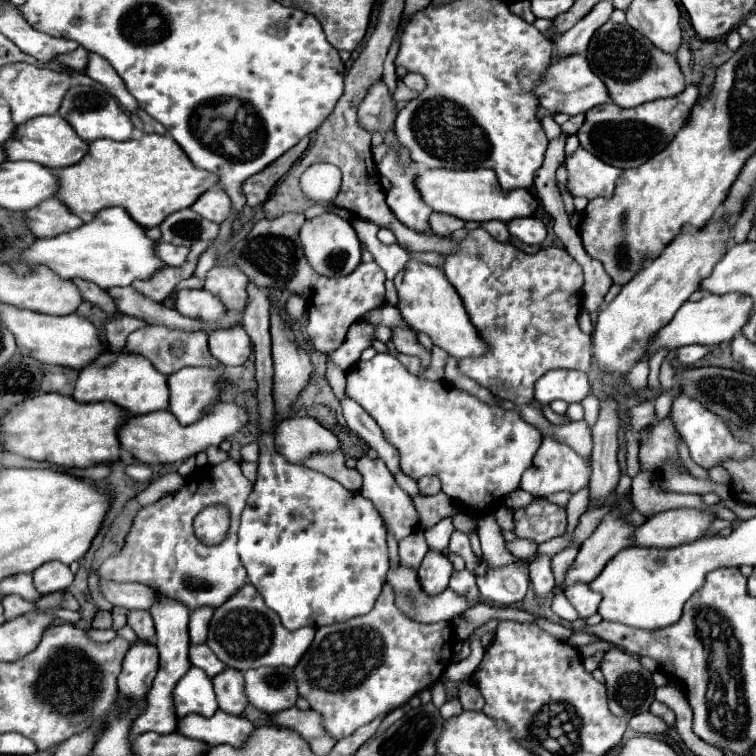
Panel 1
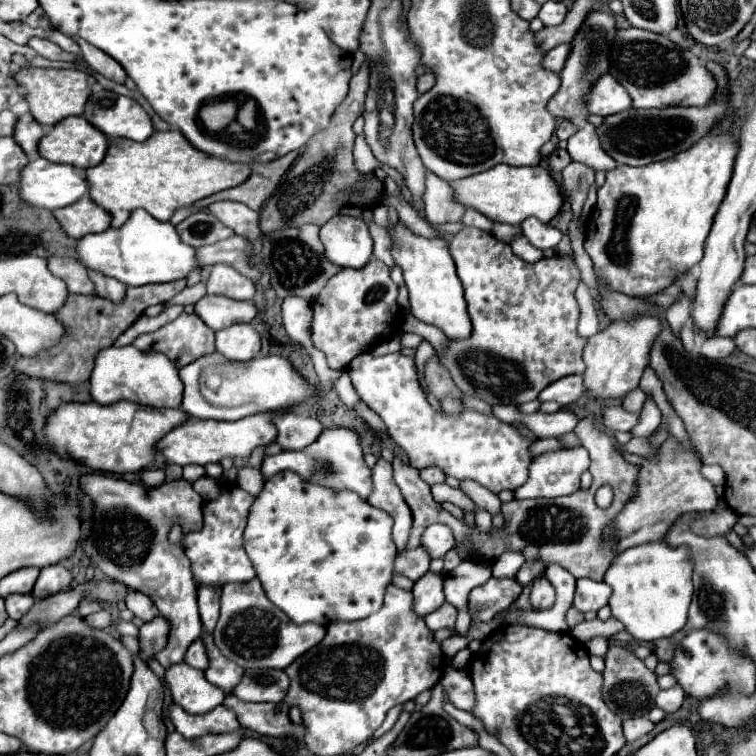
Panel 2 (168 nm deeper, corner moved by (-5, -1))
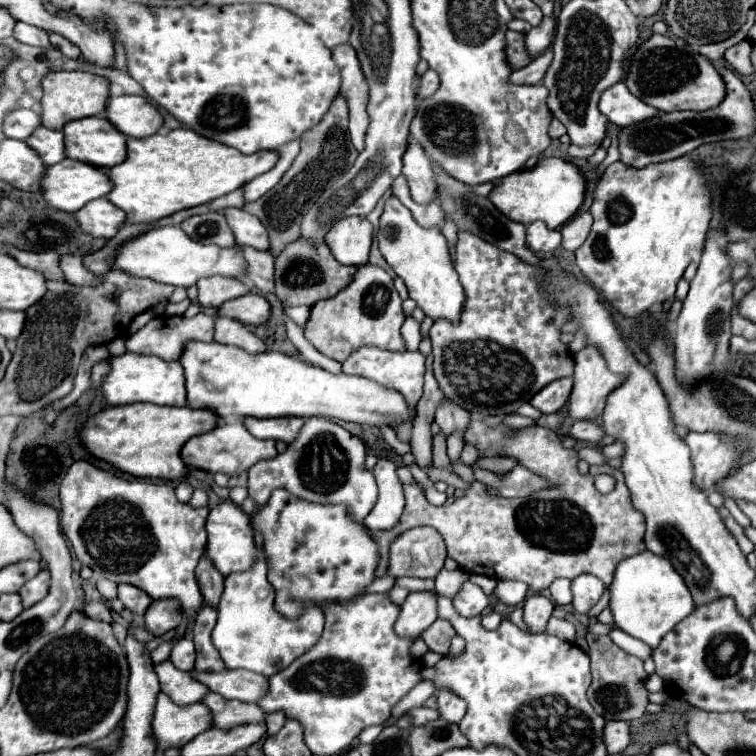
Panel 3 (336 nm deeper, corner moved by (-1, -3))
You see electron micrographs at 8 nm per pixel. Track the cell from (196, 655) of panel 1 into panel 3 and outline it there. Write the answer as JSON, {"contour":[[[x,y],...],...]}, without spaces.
{"contour":[[[185,637],[185,639],[181,639],[181,641],[177,641],[175,645],[173,645],[173,649],[171,649],[171,661],[173,661],[173,665],[177,667],[177,669],[181,669],[181,671],[191,671],[193,669],[193,665],[195,665],[195,647],[193,647],[193,641],[189,639],[189,637]]]}

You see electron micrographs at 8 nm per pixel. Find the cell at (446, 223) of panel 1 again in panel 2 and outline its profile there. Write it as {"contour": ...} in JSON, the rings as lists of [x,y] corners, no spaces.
{"contour":[[[425,171],[425,195],[421,199],[425,205],[425,217],[435,225],[457,223],[465,213],[465,207],[453,199],[453,187],[443,179],[437,179],[431,171]]]}

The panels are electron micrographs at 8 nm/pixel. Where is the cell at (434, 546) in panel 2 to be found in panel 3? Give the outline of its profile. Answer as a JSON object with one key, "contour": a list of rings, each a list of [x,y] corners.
{"contour":[[[413,527],[391,545],[389,575],[435,577],[443,569],[445,541],[433,527]]]}

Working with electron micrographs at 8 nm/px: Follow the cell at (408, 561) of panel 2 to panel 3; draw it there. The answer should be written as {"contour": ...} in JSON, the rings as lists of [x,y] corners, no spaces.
{"contour":[[[383,575],[383,577],[379,577],[379,579],[375,579],[373,581],[373,585],[369,587],[369,593],[381,593],[381,591],[391,591],[391,587],[395,585],[395,577],[393,575]]]}

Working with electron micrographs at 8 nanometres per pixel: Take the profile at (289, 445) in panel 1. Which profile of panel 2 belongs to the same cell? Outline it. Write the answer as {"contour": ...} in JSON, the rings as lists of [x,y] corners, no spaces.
{"contour":[[[291,411],[273,417],[273,425],[279,431],[277,443],[285,451],[295,451],[295,449],[307,447],[323,431],[323,425],[319,423],[319,419],[305,417],[305,415],[295,415]]]}

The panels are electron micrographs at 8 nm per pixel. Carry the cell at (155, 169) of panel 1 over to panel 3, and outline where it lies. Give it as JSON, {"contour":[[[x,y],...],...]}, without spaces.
{"contour":[[[179,127],[167,135],[151,135],[147,139],[127,139],[127,157],[123,163],[111,167],[109,179],[113,189],[107,199],[125,209],[125,225],[147,225],[169,217],[181,209],[195,207],[227,195],[237,187],[267,173],[277,163],[277,153],[241,155],[227,145],[217,145],[205,137],[197,137],[191,129]]]}

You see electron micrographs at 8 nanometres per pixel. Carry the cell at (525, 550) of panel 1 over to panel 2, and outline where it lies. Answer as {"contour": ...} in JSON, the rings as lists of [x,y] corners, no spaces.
{"contour":[[[507,551],[503,553],[495,563],[493,563],[493,577],[515,577],[519,567],[525,563],[523,555],[517,551]]]}

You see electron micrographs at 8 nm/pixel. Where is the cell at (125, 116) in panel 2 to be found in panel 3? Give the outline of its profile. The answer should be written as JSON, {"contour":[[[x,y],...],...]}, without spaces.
{"contour":[[[137,95],[109,97],[103,115],[117,131],[137,139],[155,135],[163,125],[161,113],[145,97]]]}

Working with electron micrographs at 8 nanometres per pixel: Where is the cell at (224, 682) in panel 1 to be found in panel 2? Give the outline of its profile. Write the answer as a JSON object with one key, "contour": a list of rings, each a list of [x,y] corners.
{"contour":[[[205,631],[201,633],[201,639],[207,647],[207,655],[209,655],[209,667],[205,669],[205,679],[217,687],[221,687],[225,693],[231,693],[231,689],[239,683],[239,679],[243,677],[243,669],[237,667],[237,663],[225,659],[221,655],[221,651],[217,651],[215,643],[213,643],[213,635],[205,635]]]}

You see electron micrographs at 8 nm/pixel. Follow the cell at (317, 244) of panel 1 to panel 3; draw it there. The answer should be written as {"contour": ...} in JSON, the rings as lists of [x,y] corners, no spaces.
{"contour":[[[343,217],[325,235],[327,247],[341,265],[365,265],[371,239],[373,227],[365,217]]]}

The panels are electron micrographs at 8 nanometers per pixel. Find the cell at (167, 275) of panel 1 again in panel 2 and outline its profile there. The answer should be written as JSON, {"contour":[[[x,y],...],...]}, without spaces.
{"contour":[[[185,279],[173,281],[173,283],[159,283],[159,285],[127,287],[125,299],[117,305],[111,299],[101,299],[99,295],[73,295],[73,293],[69,293],[63,307],[53,313],[55,319],[65,327],[65,335],[57,341],[57,345],[49,347],[49,351],[39,351],[33,357],[19,359],[15,363],[15,371],[21,375],[29,375],[33,379],[49,379],[49,381],[57,381],[57,383],[89,381],[95,357],[101,349],[111,347],[113,341],[127,327],[131,327],[143,315],[143,311],[147,307],[165,303],[183,289],[185,289]]]}

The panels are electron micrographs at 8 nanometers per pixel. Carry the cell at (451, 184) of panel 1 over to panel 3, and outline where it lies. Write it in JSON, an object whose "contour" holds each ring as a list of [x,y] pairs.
{"contour":[[[541,159],[533,169],[521,169],[509,177],[493,181],[493,189],[487,195],[489,201],[509,219],[529,225],[533,221],[543,221],[549,229],[559,229],[567,223],[583,203],[585,179],[579,169],[563,159]]]}

